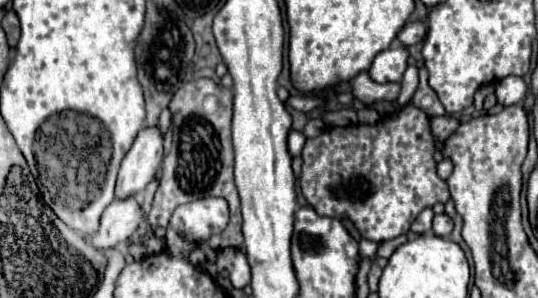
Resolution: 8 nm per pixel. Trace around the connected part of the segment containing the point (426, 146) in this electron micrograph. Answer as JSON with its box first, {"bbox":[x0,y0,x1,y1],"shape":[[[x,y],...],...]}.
{"bbox":[299,104,449,242],"shape":[[[407,104],[393,118],[381,120],[373,126],[355,124],[347,128],[329,128],[323,134],[309,138],[303,148],[303,172],[299,178],[301,192],[309,206],[315,208],[319,216],[329,216],[343,220],[349,218],[359,234],[373,242],[385,242],[407,234],[413,220],[423,208],[429,208],[437,202],[445,204],[449,200],[447,182],[437,176],[437,162],[433,158],[435,140],[429,130],[429,116]]]}

